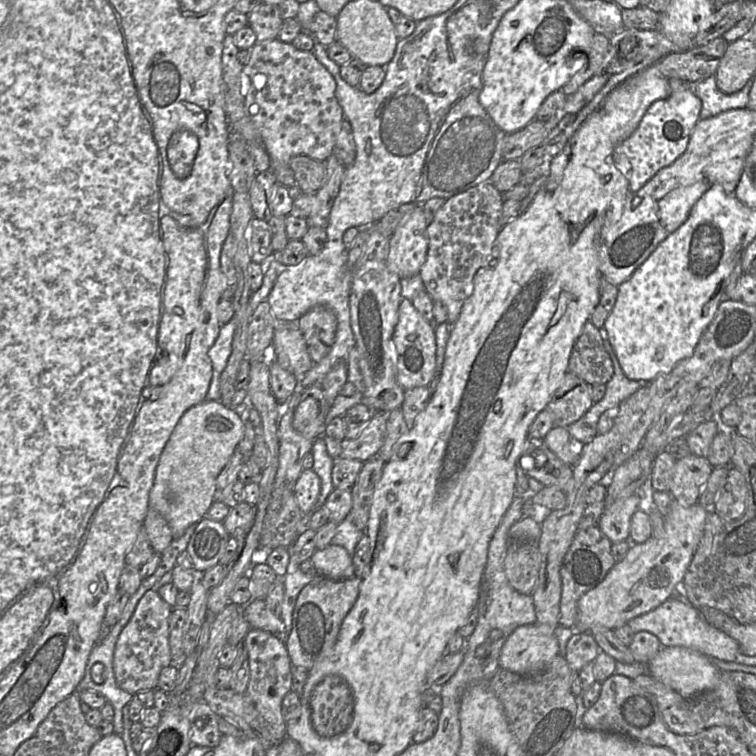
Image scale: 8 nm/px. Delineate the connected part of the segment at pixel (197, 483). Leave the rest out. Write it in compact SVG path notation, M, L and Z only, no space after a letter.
M206 399L183 414L161 453L149 494L149 507L166 520L173 539L206 516L215 502L216 479L244 433L244 420L220 400Z

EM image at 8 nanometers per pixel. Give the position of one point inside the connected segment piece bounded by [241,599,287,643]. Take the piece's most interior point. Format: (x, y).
(258, 615)

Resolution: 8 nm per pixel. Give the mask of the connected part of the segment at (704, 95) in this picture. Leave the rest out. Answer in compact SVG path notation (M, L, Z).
M715 75L690 84L694 85L694 92L702 102L700 119L707 119L730 109L746 108L753 86L753 77L741 90L732 94L723 93L718 88Z

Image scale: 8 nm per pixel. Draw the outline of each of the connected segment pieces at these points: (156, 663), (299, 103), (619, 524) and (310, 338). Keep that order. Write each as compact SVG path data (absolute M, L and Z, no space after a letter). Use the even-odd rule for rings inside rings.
M155 588L148 590L117 639L113 656L116 682L133 696L143 690L157 689L160 672L171 664L169 618L172 608Z
M278 38L256 43L250 51L249 62L243 66L242 69L242 94L245 101L246 112L257 130L263 147L270 158L270 165L272 166L289 166L289 160L296 155L305 155L314 160L324 162L330 155L333 154L337 137L340 133L342 123L345 120L345 116L342 107L337 101L335 95L336 82L329 71L316 59L314 54L309 51L301 51L296 49L291 43L284 43L278 40Z
M635 493L604 509L597 527L611 543L629 539L631 518L639 509L640 501L640 495Z
M315 306L297 321L313 363L320 362L332 349L338 321L334 312L325 306Z

